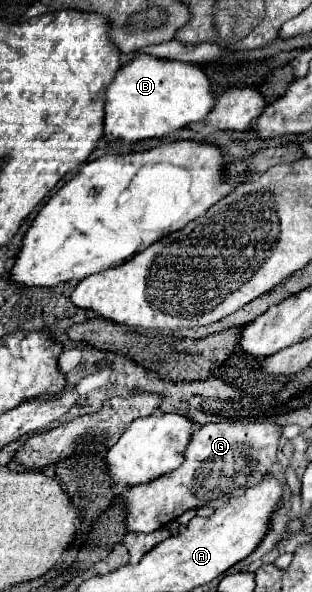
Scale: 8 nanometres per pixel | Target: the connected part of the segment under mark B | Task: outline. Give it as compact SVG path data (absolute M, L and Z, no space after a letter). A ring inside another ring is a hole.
M138 54L122 64L106 88L104 136L122 142L164 138L182 126L204 120L214 108L214 102L212 82L200 64L182 64L178 60L158 60L158 56Z

